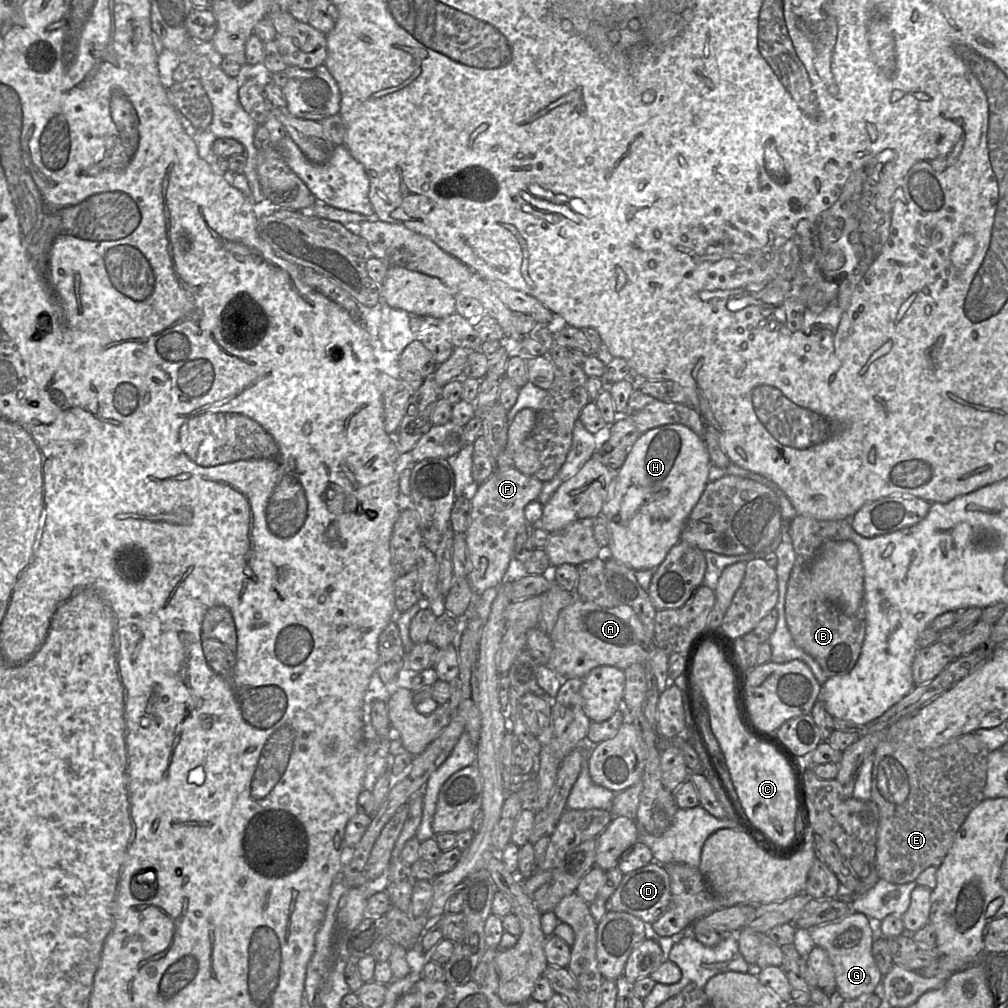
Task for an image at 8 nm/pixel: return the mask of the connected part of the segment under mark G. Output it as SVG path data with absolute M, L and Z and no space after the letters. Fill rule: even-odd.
M852 911L841 919L813 926L807 931L815 945L826 951L833 965L836 980L835 999L864 998L879 989L883 976L872 955L872 944L878 933L874 922L865 914Z

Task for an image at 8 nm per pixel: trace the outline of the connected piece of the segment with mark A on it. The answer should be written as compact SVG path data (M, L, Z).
M574 594L573 601L561 610L549 635L553 651L546 664L562 679L581 678L598 666L614 666L622 670L632 664L649 664L661 694L674 683L668 673L668 657L654 639L650 639L634 610L624 604L602 607Z

